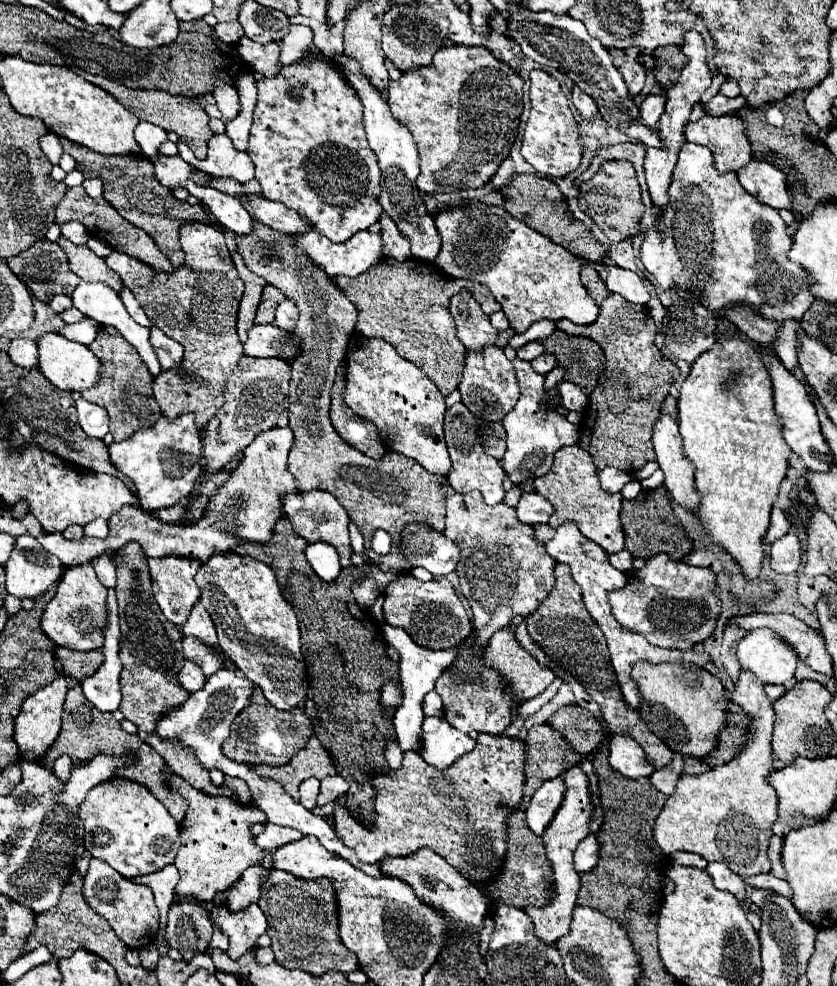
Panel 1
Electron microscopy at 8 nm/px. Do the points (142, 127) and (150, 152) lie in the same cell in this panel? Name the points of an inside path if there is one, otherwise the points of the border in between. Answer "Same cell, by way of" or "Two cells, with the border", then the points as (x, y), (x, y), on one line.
Same cell, by way of (145, 140)

